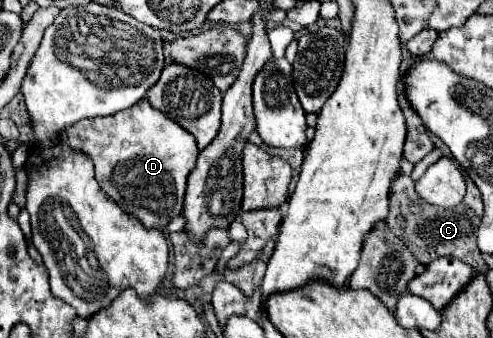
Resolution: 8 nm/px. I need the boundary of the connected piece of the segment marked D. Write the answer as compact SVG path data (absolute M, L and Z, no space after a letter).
M145 98L137 102L137 106L113 116L79 120L61 130L61 140L93 160L101 190L117 202L123 212L141 220L145 228L165 230L167 224L181 214L185 182L197 164L199 148L187 130L181 130L177 122L165 118L165 114L155 110Z

